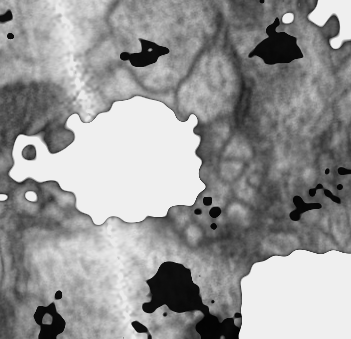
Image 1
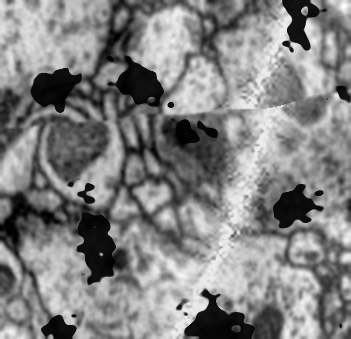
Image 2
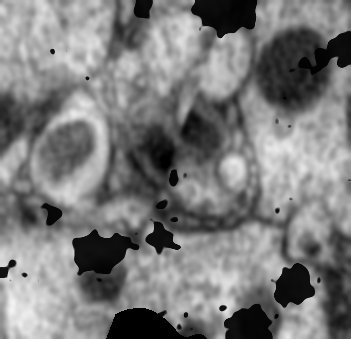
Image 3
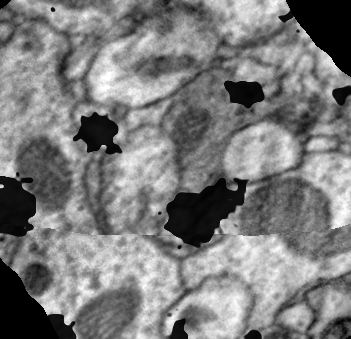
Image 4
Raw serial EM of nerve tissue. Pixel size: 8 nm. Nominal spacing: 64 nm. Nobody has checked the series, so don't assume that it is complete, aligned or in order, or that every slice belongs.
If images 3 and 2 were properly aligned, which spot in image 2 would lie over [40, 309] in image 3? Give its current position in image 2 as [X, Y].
[67, 292]

